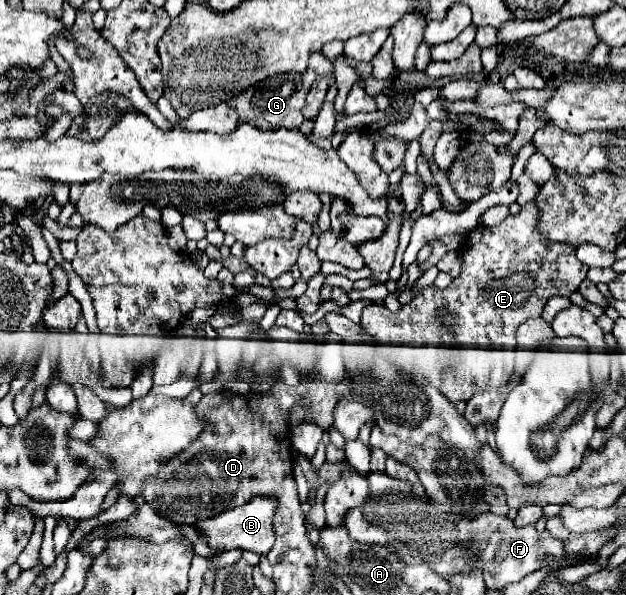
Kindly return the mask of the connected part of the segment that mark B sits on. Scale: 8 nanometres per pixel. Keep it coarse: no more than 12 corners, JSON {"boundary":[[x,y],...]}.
{"boundary":[[258,495],[196,525],[222,553],[272,549],[276,497]]}

